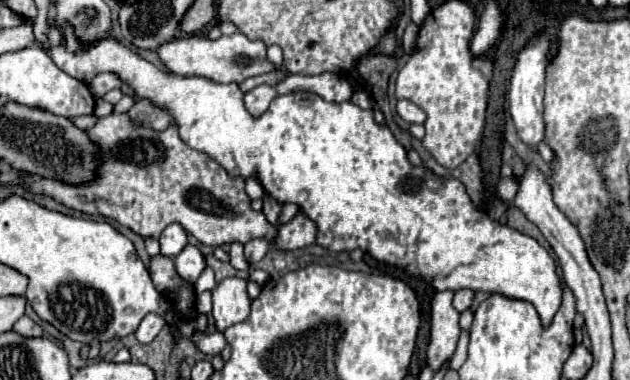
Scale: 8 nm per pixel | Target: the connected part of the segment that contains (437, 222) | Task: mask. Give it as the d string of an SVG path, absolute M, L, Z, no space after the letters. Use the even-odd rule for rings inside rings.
M48 19L48 37L52 43L48 55L62 71L84 83L90 83L94 75L102 71L116 73L122 81L132 85L138 97L150 99L152 103L168 109L174 117L174 123L180 127L180 137L192 149L210 155L232 175L240 175L244 179L256 175L266 193L276 201L296 203L304 215L318 223L318 245L334 251L362 249L378 261L400 265L412 275L420 275L438 291L472 289L528 301L536 307L544 327L552 323L558 307L562 305L564 289L564 281L556 273L552 255L532 237L500 225L484 211L476 209L460 181L436 177L426 167L412 167L404 147L394 139L392 131L386 125L374 121L372 109L360 109L352 101L328 103L314 93L290 93L276 97L268 111L254 119L246 111L242 103L242 91L236 83L222 85L202 77L180 77L174 73L164 73L112 37L98 41L88 49L80 49L70 25L56 29L52 23L54 21ZM62 35L66 35L66 45L60 41Z

